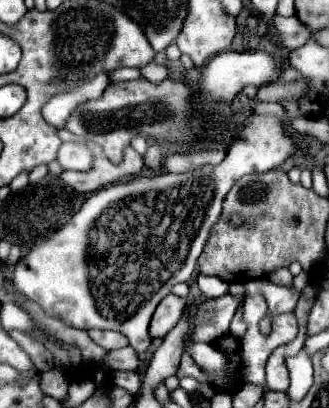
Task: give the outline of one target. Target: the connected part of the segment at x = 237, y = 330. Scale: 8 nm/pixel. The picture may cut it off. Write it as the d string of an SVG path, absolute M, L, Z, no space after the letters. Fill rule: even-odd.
M239 308L233 322L231 322L231 336L235 336L239 340L243 336L243 332L245 332L245 322L243 322L243 312Z

